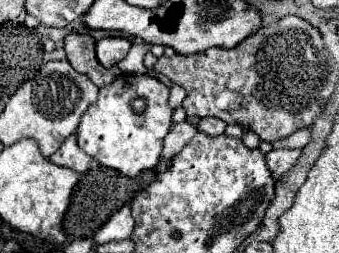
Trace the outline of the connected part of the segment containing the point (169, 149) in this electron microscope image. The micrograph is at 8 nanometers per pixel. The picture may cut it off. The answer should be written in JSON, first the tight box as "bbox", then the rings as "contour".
{"bbox":[163,122,197,158],"contour":[[[181,122],[181,124],[173,124],[169,134],[165,136],[165,148],[163,148],[163,158],[173,158],[197,132],[197,128],[189,122]]]}

